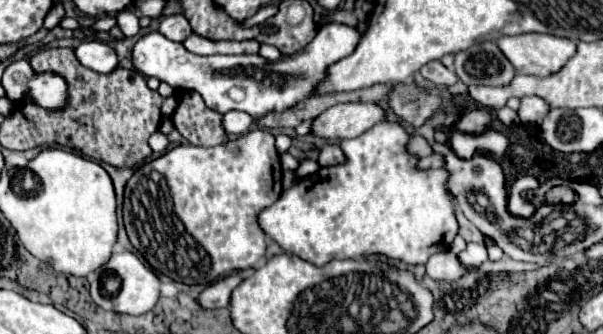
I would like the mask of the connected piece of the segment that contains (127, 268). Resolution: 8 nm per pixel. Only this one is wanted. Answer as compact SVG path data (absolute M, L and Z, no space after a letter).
M114 253L102 269L108 275L116 275L120 279L120 287L110 299L94 299L98 307L116 313L142 315L156 305L160 297L160 281L134 253Z

